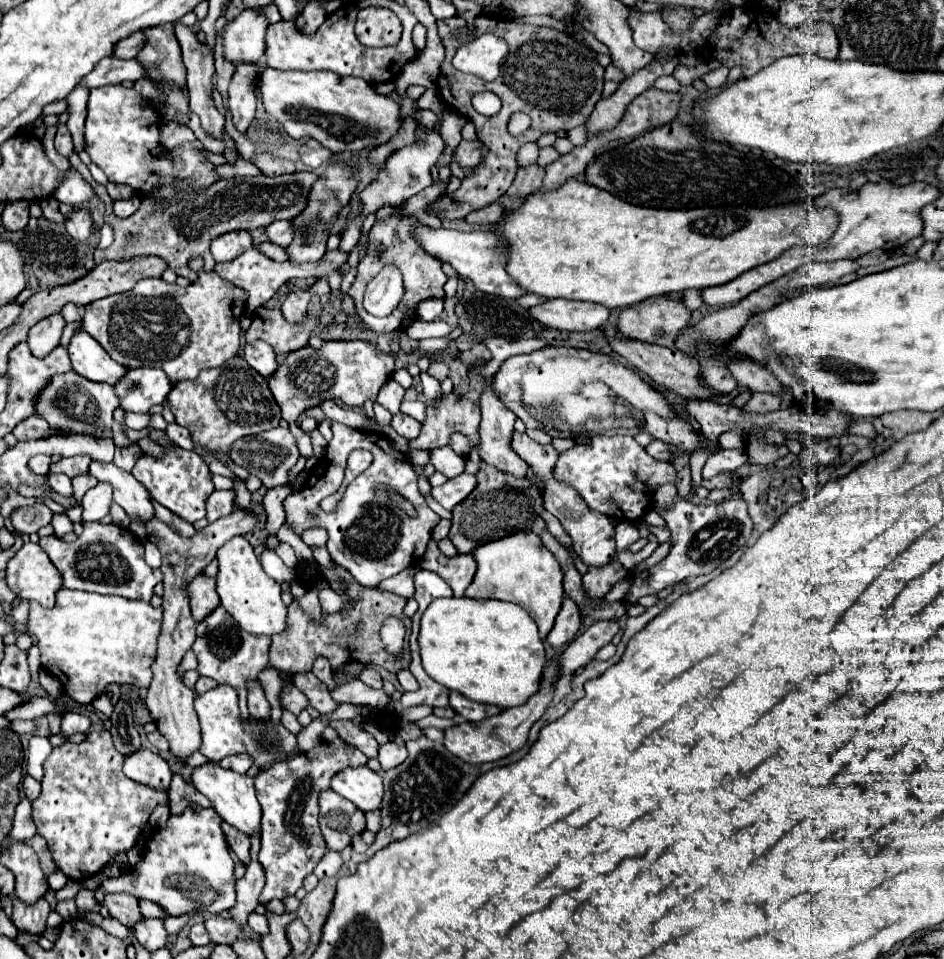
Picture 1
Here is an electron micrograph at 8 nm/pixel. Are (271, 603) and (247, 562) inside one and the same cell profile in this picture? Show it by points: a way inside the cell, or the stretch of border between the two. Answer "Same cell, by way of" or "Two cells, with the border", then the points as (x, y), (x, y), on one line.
Same cell, by way of (244, 589)

